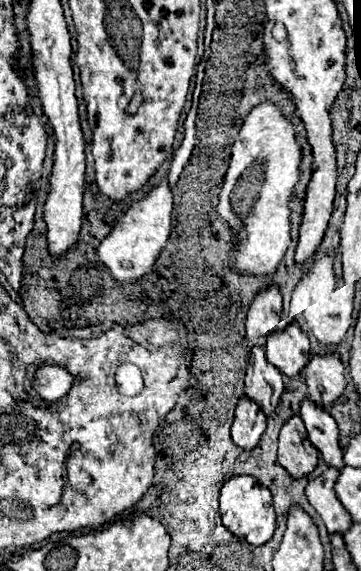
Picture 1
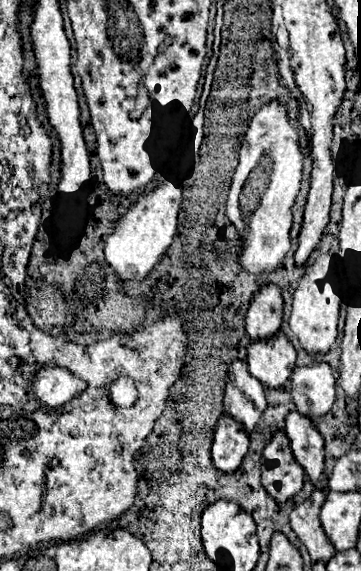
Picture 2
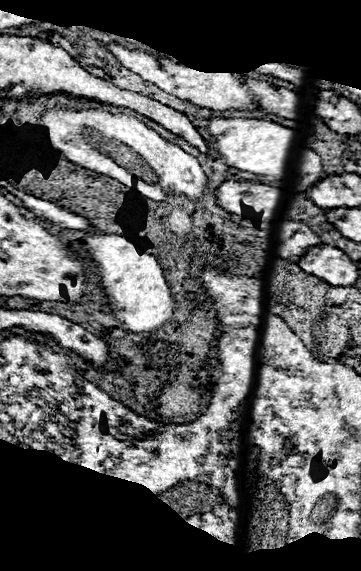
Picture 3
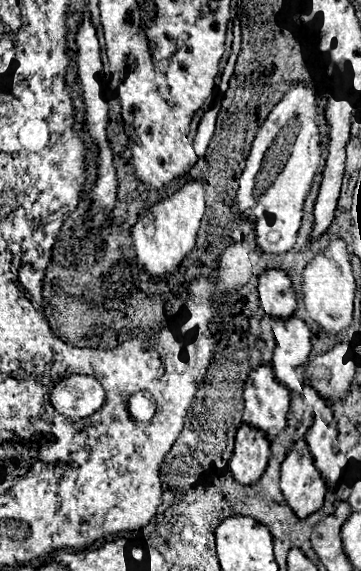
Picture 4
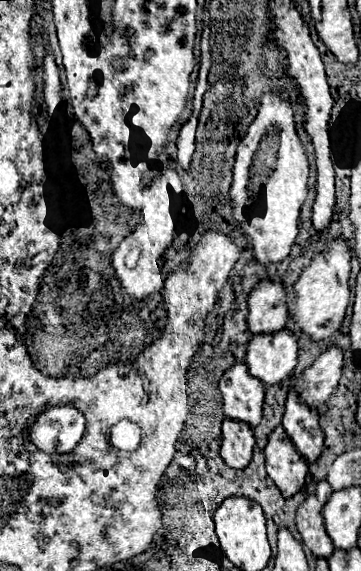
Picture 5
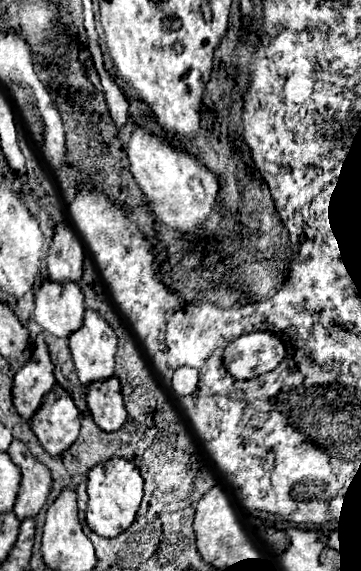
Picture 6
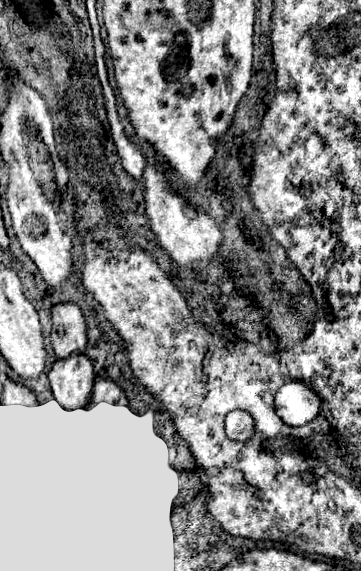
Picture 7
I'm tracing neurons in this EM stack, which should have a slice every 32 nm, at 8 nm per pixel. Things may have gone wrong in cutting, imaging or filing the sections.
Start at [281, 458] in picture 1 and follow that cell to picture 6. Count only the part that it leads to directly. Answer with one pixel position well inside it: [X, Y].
[57, 425]

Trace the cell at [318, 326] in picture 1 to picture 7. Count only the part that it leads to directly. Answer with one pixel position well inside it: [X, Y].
[17, 327]

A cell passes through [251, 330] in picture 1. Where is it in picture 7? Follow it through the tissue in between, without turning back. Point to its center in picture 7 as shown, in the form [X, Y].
[67, 326]

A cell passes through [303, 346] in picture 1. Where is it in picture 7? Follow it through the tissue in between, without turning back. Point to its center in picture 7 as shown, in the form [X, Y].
[71, 381]

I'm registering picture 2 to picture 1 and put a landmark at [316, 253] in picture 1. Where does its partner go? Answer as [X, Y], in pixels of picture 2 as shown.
[315, 260]

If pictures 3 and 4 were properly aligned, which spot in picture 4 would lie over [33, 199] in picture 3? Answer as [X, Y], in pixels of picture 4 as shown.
[215, 119]

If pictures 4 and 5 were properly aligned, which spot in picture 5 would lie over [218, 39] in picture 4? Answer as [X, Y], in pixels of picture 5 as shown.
[188, 55]

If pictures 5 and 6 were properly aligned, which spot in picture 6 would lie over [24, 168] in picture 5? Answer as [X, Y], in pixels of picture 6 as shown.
[277, 78]

